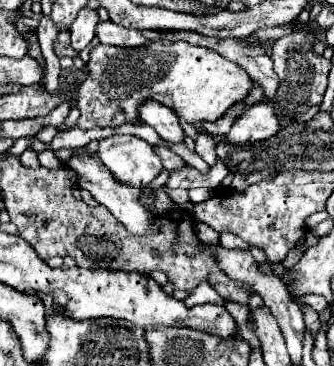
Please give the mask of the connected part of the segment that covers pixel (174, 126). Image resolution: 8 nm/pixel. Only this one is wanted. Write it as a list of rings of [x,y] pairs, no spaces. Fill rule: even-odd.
[[[145,99],[139,105],[139,117],[143,119],[143,123],[153,127],[161,139],[165,139],[169,143],[181,143],[185,137],[183,129],[179,127],[177,115],[167,105],[163,105],[155,99]]]

